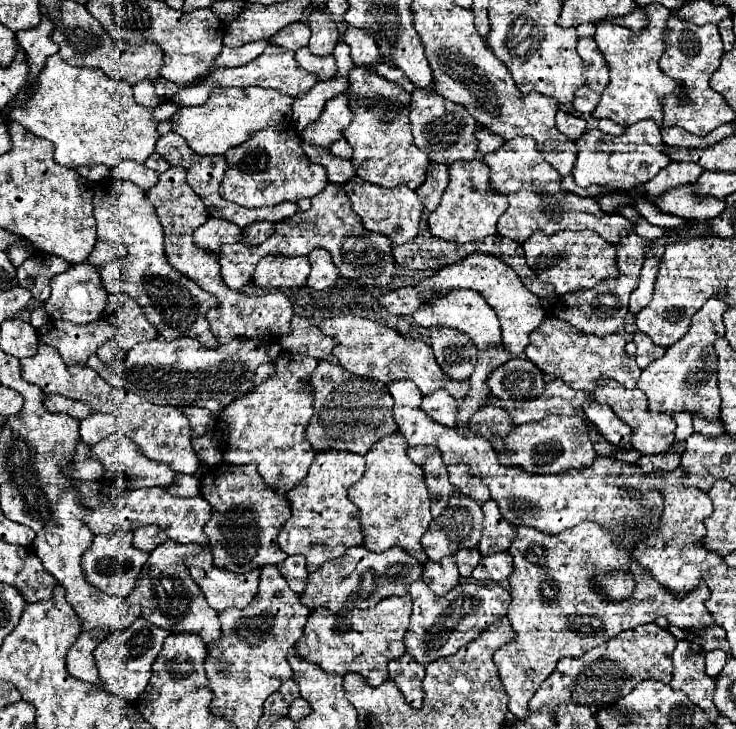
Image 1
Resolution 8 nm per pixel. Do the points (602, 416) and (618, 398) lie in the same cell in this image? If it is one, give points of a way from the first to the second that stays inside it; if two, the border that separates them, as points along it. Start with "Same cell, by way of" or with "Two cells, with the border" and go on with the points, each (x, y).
Two cells, with the border (592, 399), (595, 399), (599, 404), (610, 406), (611, 410), (625, 424), (631, 427), (633, 431), (633, 448)

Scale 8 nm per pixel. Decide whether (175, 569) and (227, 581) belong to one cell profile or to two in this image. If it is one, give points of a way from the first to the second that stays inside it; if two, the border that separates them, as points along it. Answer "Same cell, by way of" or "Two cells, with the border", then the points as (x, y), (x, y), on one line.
Two cells, with the border (205, 546), (205, 549), (200, 554), (188, 555), (184, 559), (184, 563), (189, 569), (190, 577), (201, 589), (209, 606), (218, 611)

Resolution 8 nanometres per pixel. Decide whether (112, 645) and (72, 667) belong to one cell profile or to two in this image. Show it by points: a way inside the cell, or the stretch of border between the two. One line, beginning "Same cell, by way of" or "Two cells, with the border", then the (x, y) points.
Two cells, with the border (100, 685), (101, 679), (99, 678), (99, 673), (97, 670), (94, 651), (95, 648), (97, 648), (97, 646), (108, 635), (110, 635), (110, 633)

